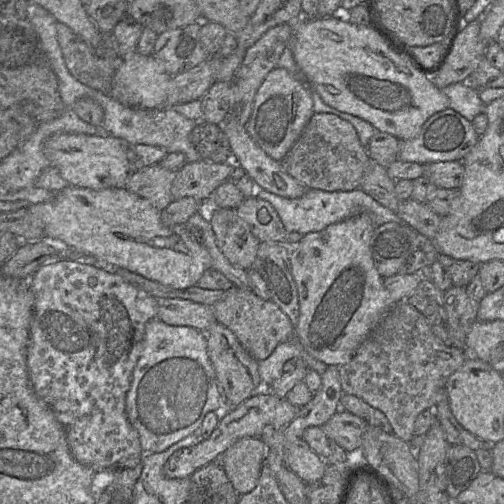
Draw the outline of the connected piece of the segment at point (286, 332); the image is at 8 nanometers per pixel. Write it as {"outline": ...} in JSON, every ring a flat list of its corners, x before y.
{"outline":[[233,286,224,292,222,299,212,309,216,320,230,329,257,361,268,358,278,344,295,339,295,327,289,317,271,299,263,300,251,289]]}

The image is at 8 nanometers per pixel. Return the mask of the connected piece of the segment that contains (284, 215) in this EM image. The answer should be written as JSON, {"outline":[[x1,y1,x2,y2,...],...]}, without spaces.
{"outline":[[361,188,334,192,308,189,303,196,294,199,282,197,263,189,256,189,254,196,268,201,274,207,287,233,298,232,305,235,310,232,319,232,331,224,360,213,370,214,376,227,388,222,403,223,396,212,379,204]]}

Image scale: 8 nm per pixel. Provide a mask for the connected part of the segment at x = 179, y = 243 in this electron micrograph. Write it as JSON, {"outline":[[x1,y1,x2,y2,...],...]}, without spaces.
{"outline":[[70,185,57,192,53,200,26,208,41,221,46,237,58,239,79,252,175,289,196,286,204,272,211,268,212,260,208,251,191,238,184,225,164,225,160,210,125,188,92,190]]}

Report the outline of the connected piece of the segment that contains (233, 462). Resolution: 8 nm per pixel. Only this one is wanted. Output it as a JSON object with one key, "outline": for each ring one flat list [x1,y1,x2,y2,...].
{"outline":[[244,437,222,455,221,466,237,494,243,495,255,488,266,453,260,437]]}

